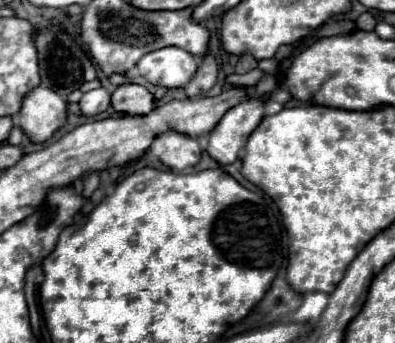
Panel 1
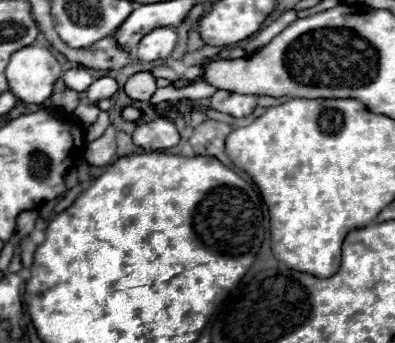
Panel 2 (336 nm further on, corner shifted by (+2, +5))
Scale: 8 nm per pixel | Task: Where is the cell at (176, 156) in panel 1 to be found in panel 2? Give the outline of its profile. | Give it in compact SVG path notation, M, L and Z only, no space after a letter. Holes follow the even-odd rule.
M160 116L152 122L136 126L132 140L136 146L144 148L146 152L154 152L154 150L174 148L180 142L180 134L176 130L176 124L170 118Z

